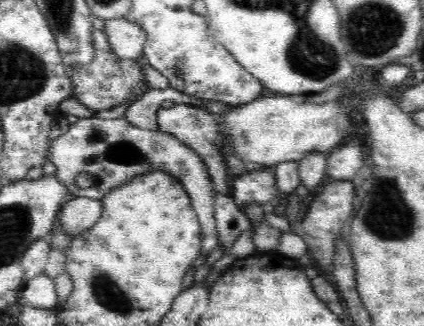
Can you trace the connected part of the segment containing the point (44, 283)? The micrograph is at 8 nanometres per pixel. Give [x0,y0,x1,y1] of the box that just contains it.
[21,272,59,310]

